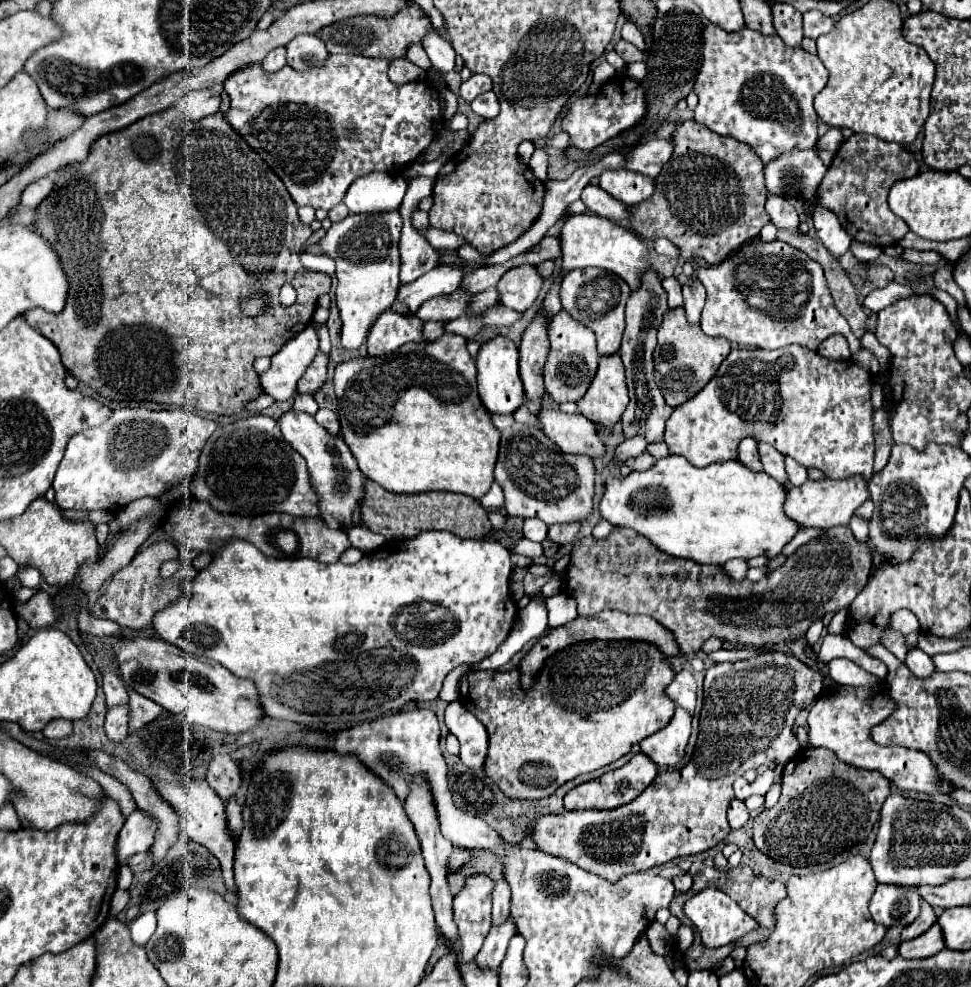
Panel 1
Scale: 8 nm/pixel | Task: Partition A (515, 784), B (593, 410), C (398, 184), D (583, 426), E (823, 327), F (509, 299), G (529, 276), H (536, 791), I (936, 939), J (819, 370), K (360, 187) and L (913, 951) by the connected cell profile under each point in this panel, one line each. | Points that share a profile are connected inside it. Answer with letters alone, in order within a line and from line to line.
A H
B
C K
D
E
F G
I L
J

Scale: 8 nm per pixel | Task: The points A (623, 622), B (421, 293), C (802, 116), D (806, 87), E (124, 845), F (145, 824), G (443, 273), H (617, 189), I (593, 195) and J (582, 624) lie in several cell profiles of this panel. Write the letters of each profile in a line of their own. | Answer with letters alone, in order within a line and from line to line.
A J
B G
C D
E F
H
I

